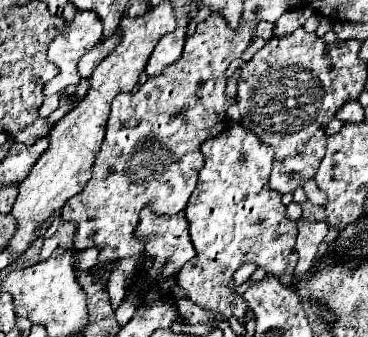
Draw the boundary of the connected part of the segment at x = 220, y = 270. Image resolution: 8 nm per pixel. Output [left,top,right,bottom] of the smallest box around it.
[178,122,298,320]

